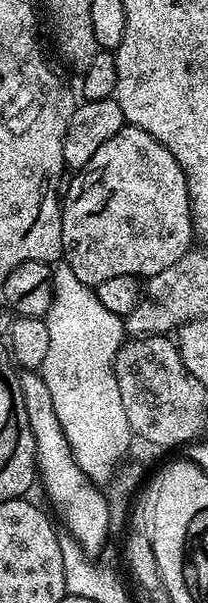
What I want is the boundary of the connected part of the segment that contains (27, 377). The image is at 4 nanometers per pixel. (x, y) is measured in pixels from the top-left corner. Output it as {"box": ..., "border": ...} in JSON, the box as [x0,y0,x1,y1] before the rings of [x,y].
{"box":[19,369,110,556],"border":[[[21,369],[19,371],[20,387],[22,396],[26,400],[26,416],[30,420],[30,432],[34,436],[36,445],[36,469],[38,471],[38,482],[48,493],[50,501],[56,505],[56,510],[60,513],[60,518],[64,521],[67,533],[75,542],[84,549],[84,553],[89,556],[96,556],[104,546],[104,541],[109,541],[108,521],[110,512],[108,511],[107,493],[99,485],[93,483],[92,479],[85,474],[84,469],[78,464],[70,444],[66,440],[66,432],[62,432],[62,424],[58,420],[58,412],[54,412],[54,400],[50,400],[50,388],[46,388],[46,380],[43,373],[35,370]]]}

